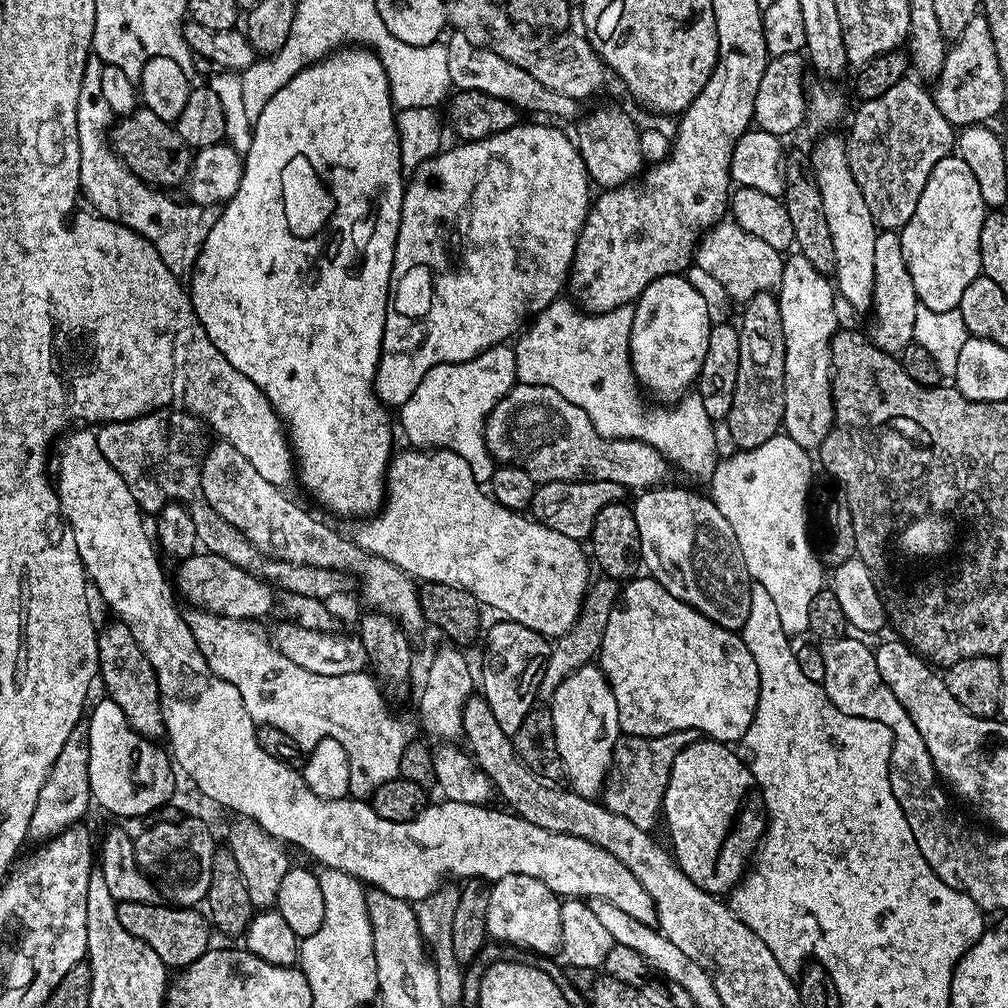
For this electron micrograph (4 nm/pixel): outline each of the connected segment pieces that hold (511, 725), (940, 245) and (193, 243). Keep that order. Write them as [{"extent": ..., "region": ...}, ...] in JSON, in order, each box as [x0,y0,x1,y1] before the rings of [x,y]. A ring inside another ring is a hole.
[{"extent":[478,618,550,737],"region":[[[500,618],[497,621],[497,624],[489,630],[488,641],[484,644],[484,669],[481,672],[479,669],[478,684],[479,687],[480,684],[484,687],[483,698],[490,706],[490,711],[498,721],[498,726],[502,726],[502,734],[511,737],[518,730],[518,726],[522,726],[522,718],[526,718],[526,714],[531,712],[537,703],[539,682],[543,676],[543,668],[546,666],[550,644],[545,636],[518,622],[507,618]]]},{"extent":[899,154,986,312],"region":[[[953,154],[938,162],[926,182],[926,190],[922,190],[914,218],[899,229],[916,299],[923,307],[939,312],[959,309],[966,286],[981,275],[980,239],[985,215],[986,205],[978,190],[978,178],[974,178],[964,159]]]},{"extent":[78,54,220,277],"region":[[[95,54],[89,56],[86,70],[82,74],[82,90],[78,90],[78,150],[83,183],[88,185],[95,180],[100,180],[102,187],[116,188],[121,202],[124,203],[124,212],[116,208],[110,212],[110,218],[114,222],[124,224],[152,243],[154,250],[158,250],[162,262],[166,262],[166,266],[175,276],[191,277],[198,254],[206,242],[206,234],[214,230],[214,222],[220,217],[220,208],[207,208],[191,202],[179,204],[178,201],[168,197],[171,195],[160,190],[128,192],[128,188],[141,187],[142,181],[116,157],[116,153],[112,150],[110,129],[114,123],[114,117],[106,97],[102,95],[104,65],[104,61],[99,56]]]}]

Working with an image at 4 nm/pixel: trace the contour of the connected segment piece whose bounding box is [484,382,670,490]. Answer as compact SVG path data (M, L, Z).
M513 384L488 415L488 421L484 424L484 437L493 461L513 464L526 470L526 474L530 474L537 485L559 480L609 480L618 482L626 490L647 490L659 485L663 481L660 479L663 478L664 471L670 468L669 461L664 459L662 453L646 442L602 438L602 434L594 430L590 418L582 409L574 406L574 402L566 402L558 390L546 384Z

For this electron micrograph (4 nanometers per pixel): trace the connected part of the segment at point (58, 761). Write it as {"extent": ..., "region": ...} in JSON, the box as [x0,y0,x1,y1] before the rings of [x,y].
{"extent":[28,722,94,842],"region":[[[81,722],[76,725],[76,729],[66,738],[66,746],[58,753],[58,758],[54,758],[54,766],[50,766],[50,774],[46,782],[42,782],[42,790],[38,790],[38,802],[34,806],[34,814],[30,818],[28,827],[28,840],[40,840],[36,842],[47,842],[60,832],[65,832],[67,828],[79,825],[80,820],[88,812],[88,807],[93,807],[94,801],[90,790],[90,750],[88,749],[88,725]]]}

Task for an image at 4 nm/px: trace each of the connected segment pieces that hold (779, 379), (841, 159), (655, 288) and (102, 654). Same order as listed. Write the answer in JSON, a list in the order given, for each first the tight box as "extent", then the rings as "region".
[{"extent":[727,292,786,450],"region":[[[772,292],[756,294],[743,305],[744,313],[738,319],[740,330],[740,354],[738,356],[738,386],[734,386],[734,406],[730,406],[727,422],[737,449],[749,450],[781,431],[784,423],[784,375],[786,374],[786,342],[782,330],[782,314],[779,299]]]},{"extent":[810,139,878,312],"region":[[[843,139],[820,140],[816,149],[810,152],[812,170],[816,174],[818,190],[822,194],[822,206],[826,206],[826,222],[830,226],[830,238],[834,238],[834,256],[836,270],[834,284],[839,295],[852,308],[864,312],[873,307],[874,286],[874,244],[878,235],[878,225],[858,190],[848,162],[848,150]]]},{"extent":[630,275,713,401],"region":[[[687,275],[663,276],[646,286],[639,300],[635,301],[632,313],[630,352],[636,381],[641,389],[649,393],[652,391],[660,399],[657,401],[679,401],[699,377],[702,358],[706,358],[706,342],[713,326],[706,314],[702,294],[690,286]]]},{"extent":[96,619,165,742],"region":[[[113,619],[111,623],[105,628],[103,625],[96,637],[100,663],[98,680],[99,683],[104,683],[103,695],[117,704],[128,720],[128,724],[139,736],[145,736],[153,742],[159,741],[165,735],[164,715],[154,666],[150,666],[146,654],[142,654],[142,646],[134,642],[134,634],[130,634],[130,626],[117,619]]]}]

